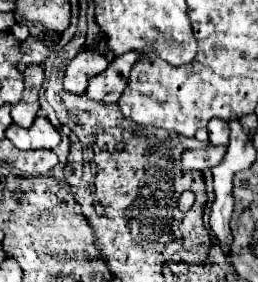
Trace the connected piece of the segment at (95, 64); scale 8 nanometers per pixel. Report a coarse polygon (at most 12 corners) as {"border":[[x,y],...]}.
{"border":[[78,53],[66,67],[64,89],[84,95],[108,67],[104,55]]}

